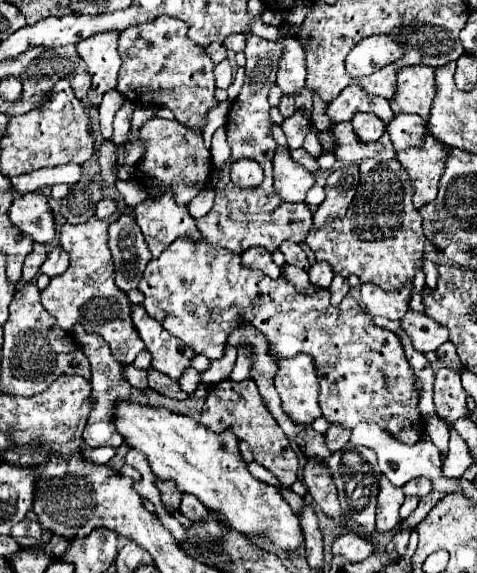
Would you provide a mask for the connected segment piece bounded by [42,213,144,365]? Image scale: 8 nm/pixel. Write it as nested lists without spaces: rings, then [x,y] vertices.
[[[118,213],[108,219],[92,217],[82,225],[62,225],[60,245],[70,253],[72,261],[66,273],[54,277],[48,289],[42,291],[42,305],[50,315],[56,317],[62,329],[70,331],[76,323],[82,323],[86,331],[104,337],[112,349],[114,359],[122,365],[128,365],[144,349],[144,341],[138,337],[138,331],[130,321],[130,301],[126,293],[114,285],[114,263],[108,249],[108,227],[114,221],[118,221]]]

